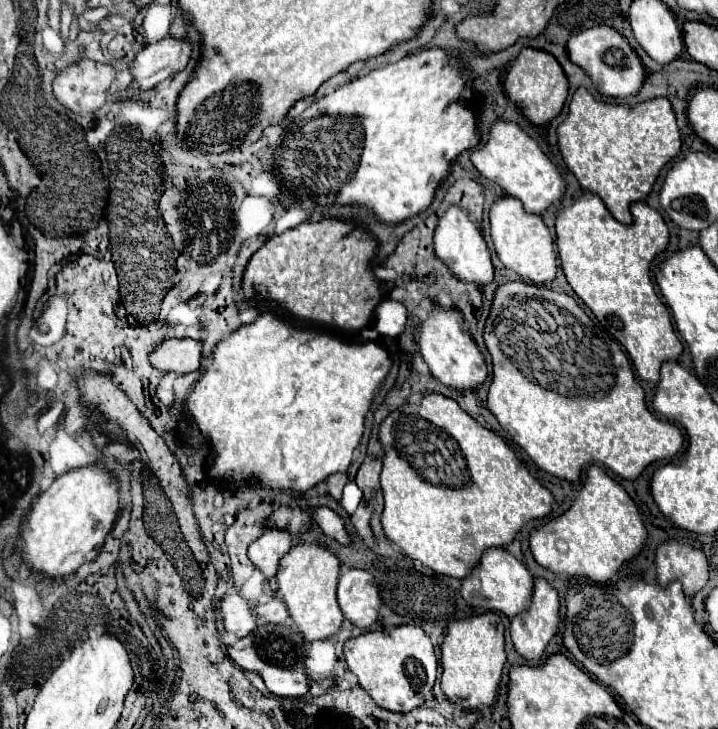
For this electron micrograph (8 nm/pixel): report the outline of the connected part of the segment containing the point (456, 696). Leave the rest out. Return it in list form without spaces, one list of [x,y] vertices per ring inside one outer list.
[[[486,612],[480,616],[450,622],[440,652],[442,652],[442,692],[446,694],[446,698],[454,700],[456,704],[468,710],[476,710],[480,704],[494,702],[502,678],[502,668],[506,664],[504,624],[500,614]]]

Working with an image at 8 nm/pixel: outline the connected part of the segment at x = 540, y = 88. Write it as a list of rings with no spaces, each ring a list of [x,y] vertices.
[[[522,48],[518,60],[514,60],[512,66],[514,68],[508,70],[504,80],[504,90],[510,102],[514,102],[520,108],[520,112],[534,124],[546,124],[554,116],[558,116],[568,94],[566,74],[558,64],[558,60],[552,54],[546,54],[544,50]]]

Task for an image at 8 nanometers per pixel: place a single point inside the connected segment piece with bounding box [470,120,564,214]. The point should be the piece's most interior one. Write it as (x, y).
(509, 157)

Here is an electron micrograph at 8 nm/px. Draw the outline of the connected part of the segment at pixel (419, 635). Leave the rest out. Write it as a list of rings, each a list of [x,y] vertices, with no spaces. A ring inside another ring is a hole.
[[[400,624],[392,630],[368,632],[350,638],[344,644],[344,658],[348,668],[358,676],[358,684],[372,696],[372,700],[392,712],[410,712],[424,704],[436,682],[436,654],[430,638],[418,626]]]

